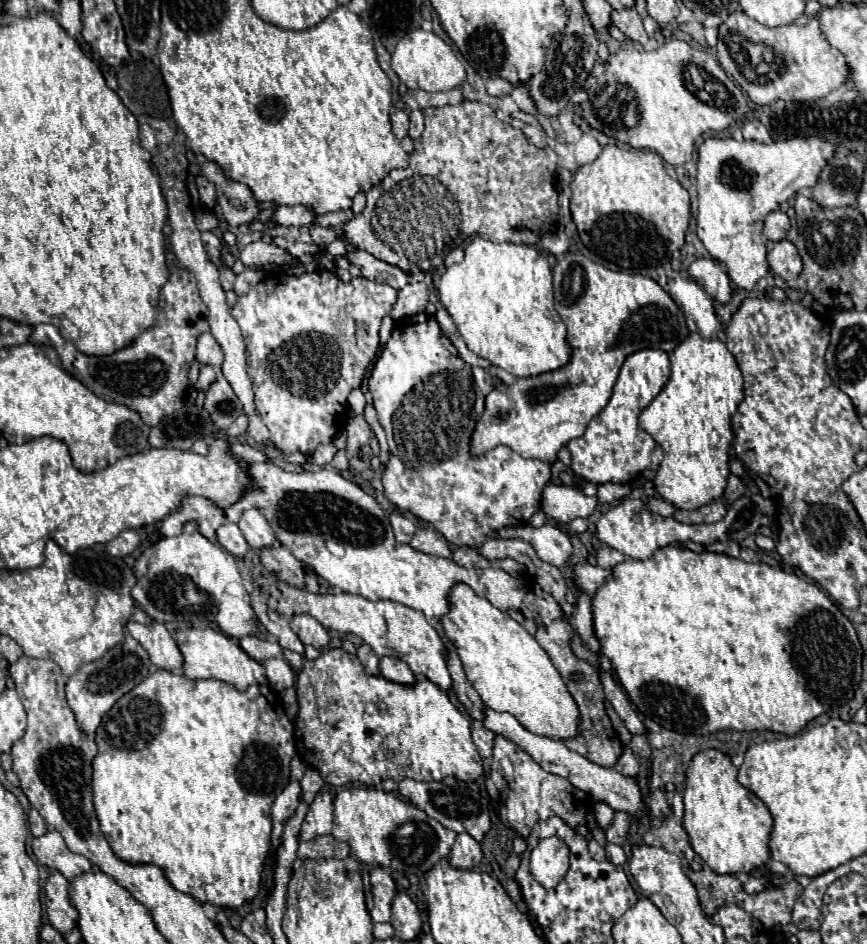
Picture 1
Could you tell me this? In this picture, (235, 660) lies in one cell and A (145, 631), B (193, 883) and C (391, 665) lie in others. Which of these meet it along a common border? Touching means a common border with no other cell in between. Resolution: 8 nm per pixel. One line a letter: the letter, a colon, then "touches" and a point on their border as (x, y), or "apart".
A: touches (179, 650)
B: touches (219, 680)
C: apart

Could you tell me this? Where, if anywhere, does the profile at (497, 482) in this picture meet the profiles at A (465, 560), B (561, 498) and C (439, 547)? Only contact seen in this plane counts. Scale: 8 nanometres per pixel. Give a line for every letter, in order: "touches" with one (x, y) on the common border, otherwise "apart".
A: touches (465, 547)
B: touches (542, 492)
C: touches (439, 532)

